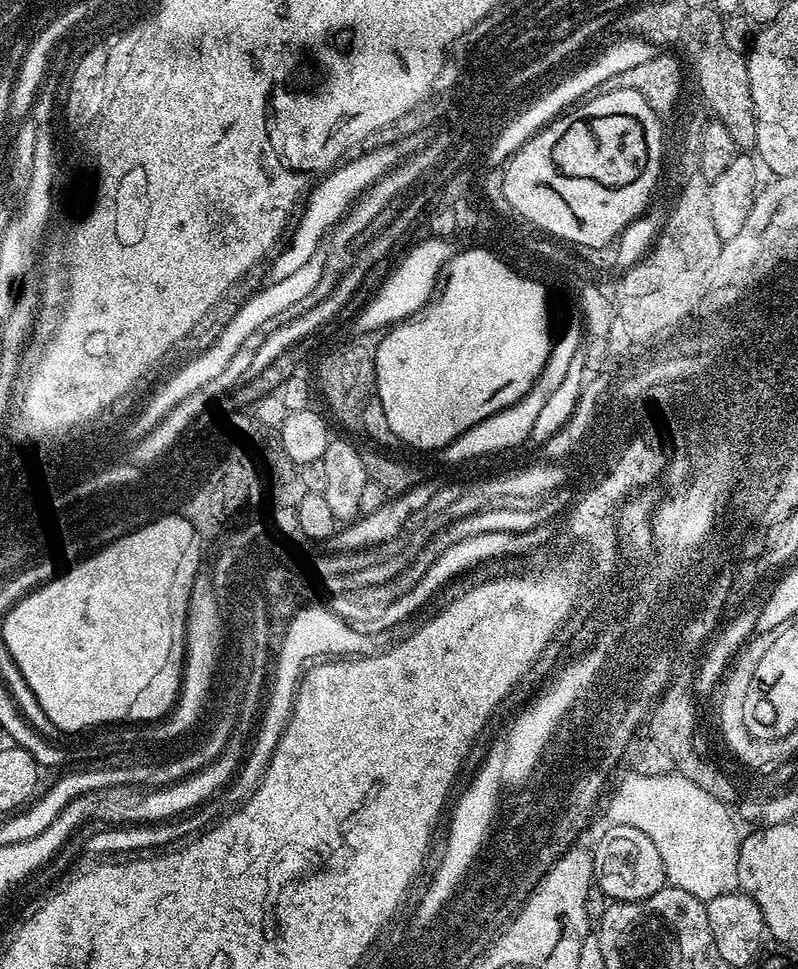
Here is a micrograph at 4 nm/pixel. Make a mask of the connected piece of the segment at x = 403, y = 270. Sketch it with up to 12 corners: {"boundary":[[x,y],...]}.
{"boundary":[[416,244],[355,314],[387,329],[432,299],[454,248]]}

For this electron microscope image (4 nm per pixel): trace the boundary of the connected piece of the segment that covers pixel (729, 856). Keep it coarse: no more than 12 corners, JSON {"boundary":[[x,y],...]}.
{"boundary":[[640,772],[612,819],[654,842],[667,883],[705,902],[737,891],[729,805],[679,774]]}

